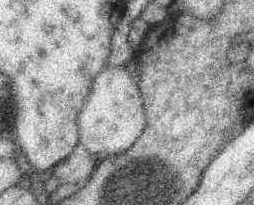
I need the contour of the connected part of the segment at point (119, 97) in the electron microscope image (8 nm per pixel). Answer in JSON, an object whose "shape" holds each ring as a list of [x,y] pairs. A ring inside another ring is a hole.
{"shape":[[[109,65],[95,77],[89,99],[76,115],[76,124],[78,149],[90,155],[120,155],[141,135],[147,124],[147,103],[142,100],[136,79],[125,65]]]}

